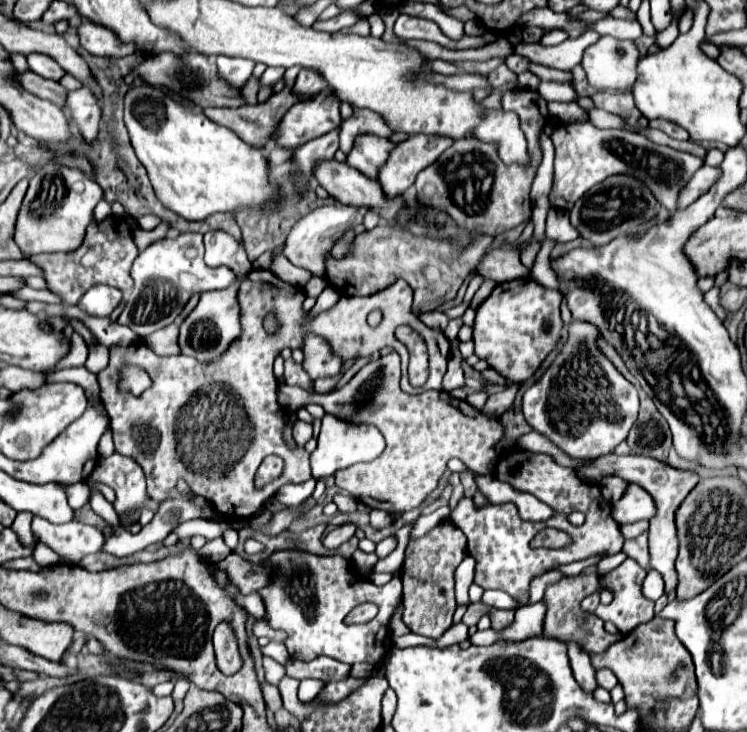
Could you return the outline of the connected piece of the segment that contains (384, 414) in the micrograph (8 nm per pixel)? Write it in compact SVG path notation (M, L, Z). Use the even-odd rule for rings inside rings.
M391 352L387 356L381 356L377 360L371 360L365 364L343 388L337 388L329 394L323 394L325 400L321 400L321 406L327 414L333 414L339 420L351 422L351 424L373 424L381 430L387 446L379 458L373 462L361 462L353 464L349 468L343 468L335 474L335 484L353 496L355 500L363 502L369 508L385 510L391 516L405 514L417 506L421 506L427 496L439 486L441 476L447 470L447 462L451 458L459 458L473 472L486 475L493 472L497 466L499 454L495 452L495 444L505 436L505 426L499 418L489 416L465 400L455 400L455 406L451 404L451 396L443 390L427 390L421 394L407 394L399 386L401 382L401 370L399 370L399 354Z

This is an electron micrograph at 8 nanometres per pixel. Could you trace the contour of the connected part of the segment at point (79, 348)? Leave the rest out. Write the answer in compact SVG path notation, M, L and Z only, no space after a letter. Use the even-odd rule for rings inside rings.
M73 332L71 334L71 356L65 356L65 364L61 364L61 368L65 368L65 366L83 366L85 364L85 358L87 358L87 344L85 344L85 340L77 334L77 332Z

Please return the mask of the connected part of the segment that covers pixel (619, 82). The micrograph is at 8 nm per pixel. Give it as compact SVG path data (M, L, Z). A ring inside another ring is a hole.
M601 36L597 44L589 46L583 54L583 68L587 72L587 80L593 88L631 88L635 68L637 68L639 52L635 42L631 40L617 40L611 36Z

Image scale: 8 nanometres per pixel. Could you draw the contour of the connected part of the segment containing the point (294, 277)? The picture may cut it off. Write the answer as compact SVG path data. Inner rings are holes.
M277 256L269 270L275 276L279 276L283 282L289 282L289 284L299 286L299 288L303 288L313 278L313 274L309 270L303 270L303 268L293 266L285 256Z

